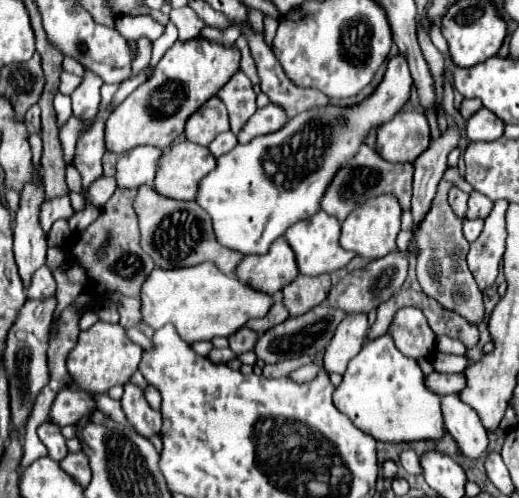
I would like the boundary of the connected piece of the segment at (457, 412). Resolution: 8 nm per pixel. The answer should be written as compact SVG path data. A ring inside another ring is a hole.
M445 395L441 407L445 427L455 439L461 455L465 455L471 461L477 461L489 445L487 431L481 425L477 413L455 395Z

